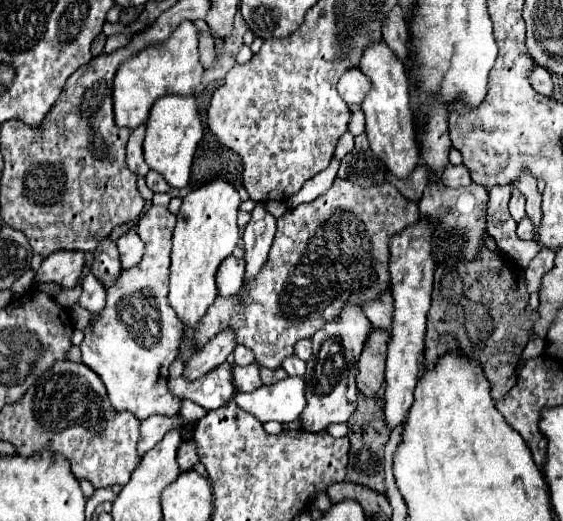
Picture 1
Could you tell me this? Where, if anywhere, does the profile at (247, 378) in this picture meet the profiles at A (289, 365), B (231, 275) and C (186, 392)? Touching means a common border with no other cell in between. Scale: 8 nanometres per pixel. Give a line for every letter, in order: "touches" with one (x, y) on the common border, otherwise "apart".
A: apart
B: apart
C: touches (232, 379)

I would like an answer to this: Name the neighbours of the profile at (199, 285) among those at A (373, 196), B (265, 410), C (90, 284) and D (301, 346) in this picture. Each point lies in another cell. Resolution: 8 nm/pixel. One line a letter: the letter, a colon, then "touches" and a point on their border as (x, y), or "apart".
A: touches (199, 322)
B: apart
C: apart
D: apart

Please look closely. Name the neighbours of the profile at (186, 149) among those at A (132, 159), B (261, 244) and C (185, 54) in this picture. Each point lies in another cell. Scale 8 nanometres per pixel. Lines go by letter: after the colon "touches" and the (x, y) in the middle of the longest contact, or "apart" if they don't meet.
A: touches (142, 149)
B: apart
C: touches (165, 95)

